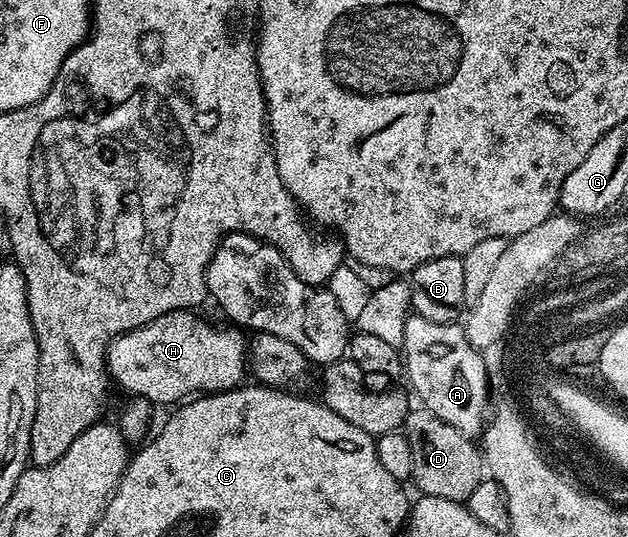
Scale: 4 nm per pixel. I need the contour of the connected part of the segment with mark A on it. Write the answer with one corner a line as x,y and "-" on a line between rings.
412,312
406,320
402,347
402,370
408,373
411,393
420,397
419,405
434,412
438,420
446,420
467,438
481,437
489,417
490,382
485,355
475,350
466,336
464,326
456,322
435,322
426,316

